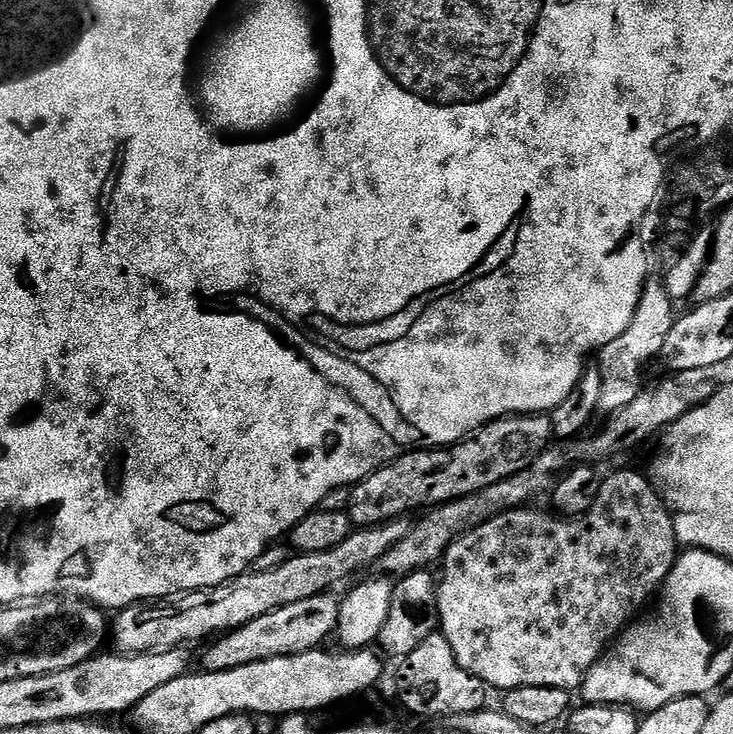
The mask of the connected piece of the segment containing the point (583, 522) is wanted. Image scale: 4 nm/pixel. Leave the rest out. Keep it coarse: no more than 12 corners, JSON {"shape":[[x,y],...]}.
{"shape":[[640,472],[444,551],[439,631],[495,690],[579,689],[676,565]]}

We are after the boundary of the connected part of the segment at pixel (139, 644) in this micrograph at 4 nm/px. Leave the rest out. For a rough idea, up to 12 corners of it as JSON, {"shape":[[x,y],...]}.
{"shape":[[357,527],[213,588],[115,613],[124,654],[163,652],[327,593],[406,538]]}

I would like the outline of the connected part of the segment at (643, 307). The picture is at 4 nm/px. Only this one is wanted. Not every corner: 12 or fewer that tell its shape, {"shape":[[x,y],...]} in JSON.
{"shape":[[663,279],[645,284],[626,334],[598,354],[613,416],[646,387],[677,309]]}

